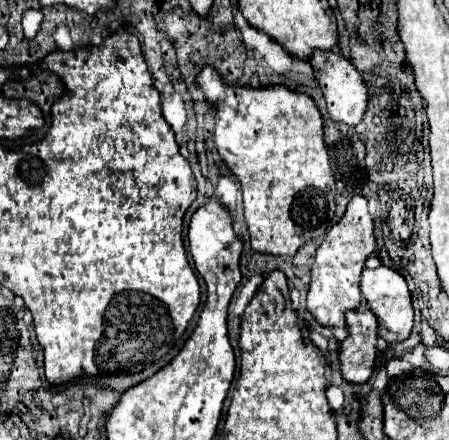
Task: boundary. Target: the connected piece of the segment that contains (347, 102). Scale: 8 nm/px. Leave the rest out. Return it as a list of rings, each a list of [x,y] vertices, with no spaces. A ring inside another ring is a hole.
[[[314,50],[310,64],[314,68],[314,78],[322,88],[322,94],[328,104],[328,114],[336,122],[344,122],[348,126],[356,126],[364,112],[366,112],[366,102],[368,102],[368,90],[362,82],[362,76],[354,68],[352,60],[346,58],[340,50]]]

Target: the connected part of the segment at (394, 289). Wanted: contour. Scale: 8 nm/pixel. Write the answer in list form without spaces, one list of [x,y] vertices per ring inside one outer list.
[[[378,266],[374,270],[364,270],[362,272],[362,282],[360,282],[362,296],[366,298],[370,310],[374,312],[378,320],[378,334],[388,342],[388,344],[398,344],[404,338],[408,338],[414,322],[414,312],[412,312],[412,300],[410,300],[410,290],[404,280],[404,276],[388,266]]]

